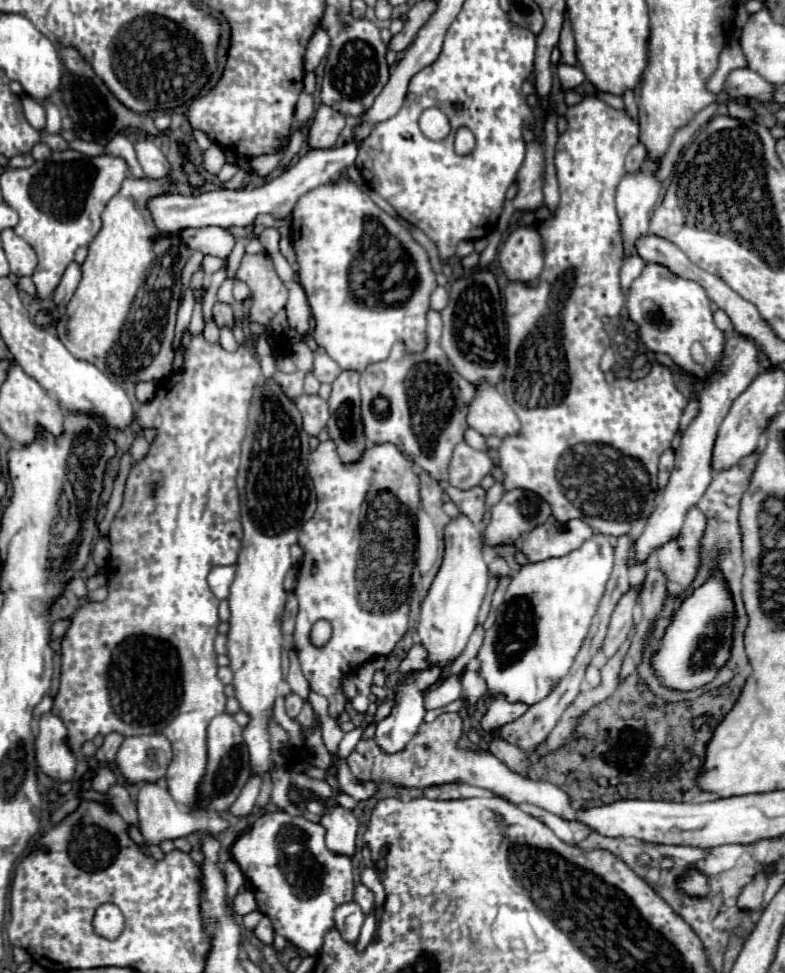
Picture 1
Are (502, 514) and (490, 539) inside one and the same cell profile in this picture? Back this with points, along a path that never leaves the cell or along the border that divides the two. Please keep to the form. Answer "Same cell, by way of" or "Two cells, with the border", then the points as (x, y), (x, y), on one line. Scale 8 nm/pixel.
Same cell, by way of (499, 530)

